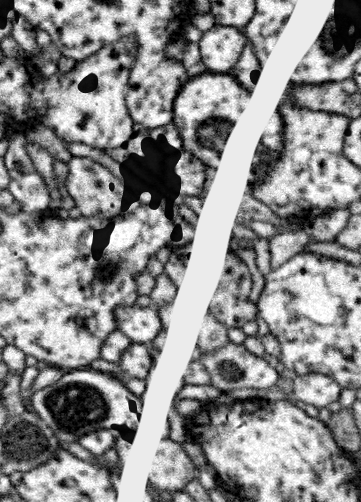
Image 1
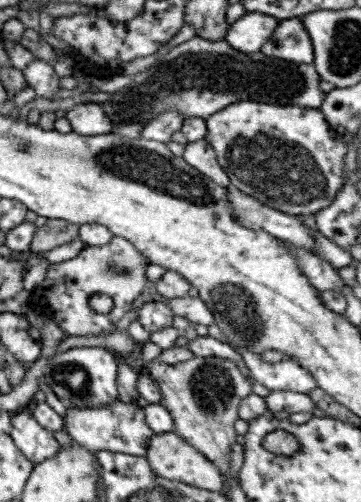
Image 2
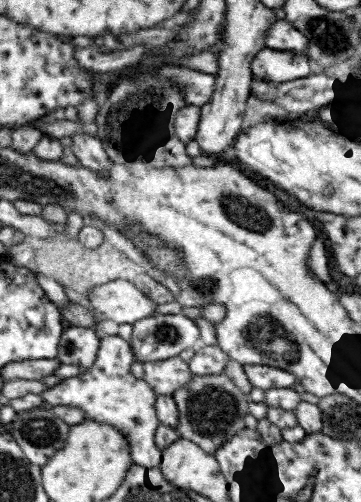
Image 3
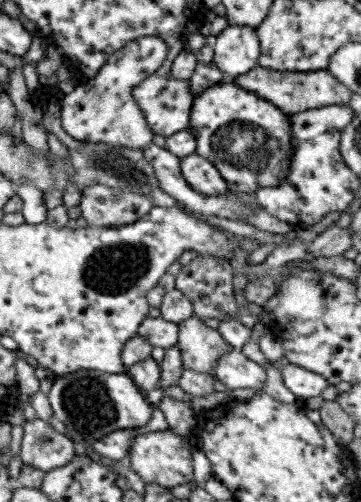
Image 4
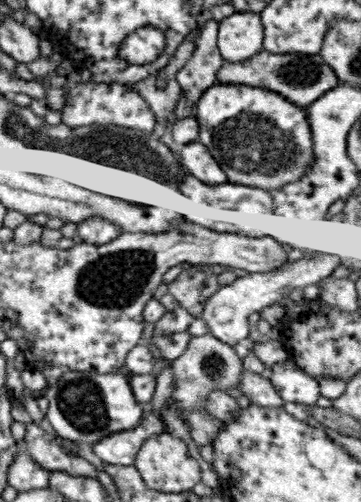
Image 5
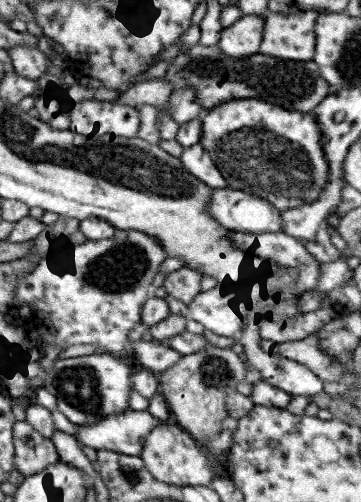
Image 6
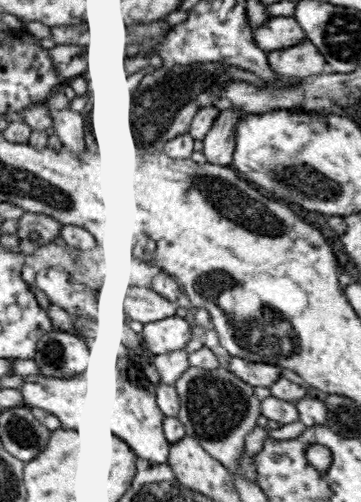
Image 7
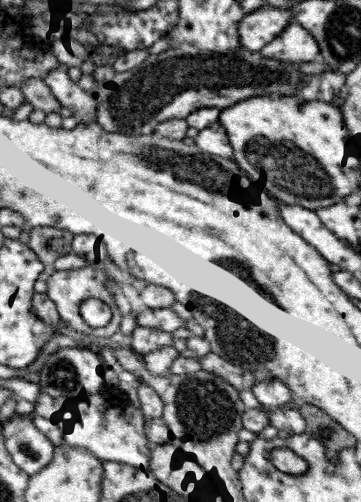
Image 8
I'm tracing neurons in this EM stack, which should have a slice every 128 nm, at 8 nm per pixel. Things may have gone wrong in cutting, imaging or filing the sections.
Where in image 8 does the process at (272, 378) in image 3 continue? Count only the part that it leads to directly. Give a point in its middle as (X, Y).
(215, 364)

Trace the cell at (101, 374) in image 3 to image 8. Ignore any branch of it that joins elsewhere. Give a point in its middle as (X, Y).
(105, 423)

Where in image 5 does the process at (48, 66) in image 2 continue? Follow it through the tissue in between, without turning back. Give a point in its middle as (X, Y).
(22, 45)

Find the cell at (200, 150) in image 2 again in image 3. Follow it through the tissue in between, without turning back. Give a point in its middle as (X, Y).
(247, 20)

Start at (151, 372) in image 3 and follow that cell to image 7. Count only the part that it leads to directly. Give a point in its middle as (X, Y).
(171, 367)

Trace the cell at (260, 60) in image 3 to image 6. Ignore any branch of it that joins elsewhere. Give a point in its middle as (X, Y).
(288, 36)

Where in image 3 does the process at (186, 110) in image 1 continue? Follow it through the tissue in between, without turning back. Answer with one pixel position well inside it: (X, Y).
(333, 175)

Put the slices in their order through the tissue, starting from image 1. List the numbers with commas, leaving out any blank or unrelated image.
1, 4, 5, 6, 2, 8, 7, 3

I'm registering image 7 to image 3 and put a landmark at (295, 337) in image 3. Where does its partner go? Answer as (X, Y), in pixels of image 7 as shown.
(301, 337)

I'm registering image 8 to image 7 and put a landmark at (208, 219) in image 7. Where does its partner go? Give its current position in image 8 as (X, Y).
(212, 203)

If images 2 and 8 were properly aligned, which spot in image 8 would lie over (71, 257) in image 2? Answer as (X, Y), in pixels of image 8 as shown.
(66, 265)

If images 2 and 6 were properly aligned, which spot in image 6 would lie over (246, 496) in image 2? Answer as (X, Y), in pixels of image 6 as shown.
(246, 496)

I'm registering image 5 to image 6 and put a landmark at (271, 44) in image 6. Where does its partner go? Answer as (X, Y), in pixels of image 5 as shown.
(273, 34)

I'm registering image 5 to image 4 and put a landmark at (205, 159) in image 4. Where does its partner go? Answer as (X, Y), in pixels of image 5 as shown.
(207, 152)

